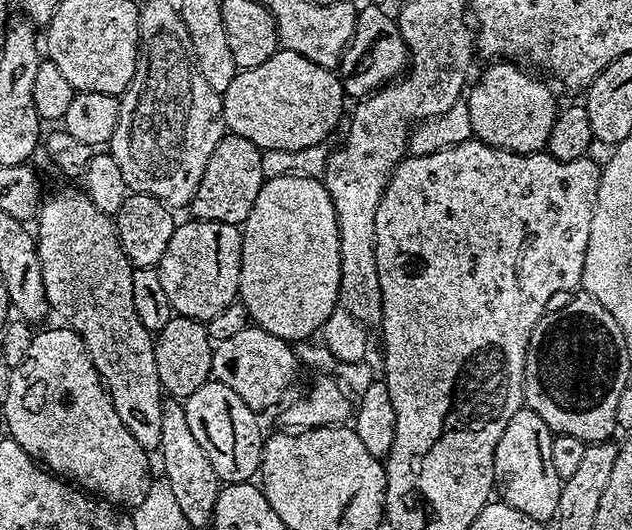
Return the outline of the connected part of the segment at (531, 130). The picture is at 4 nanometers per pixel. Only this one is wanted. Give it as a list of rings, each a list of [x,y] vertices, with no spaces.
[[[510,62],[488,64],[491,65],[480,74],[475,85],[474,83],[470,85],[465,96],[474,139],[482,140],[484,144],[494,148],[520,152],[526,156],[530,152],[544,151],[549,130],[553,130],[553,122],[557,115],[555,96],[551,93],[552,85],[518,64]]]

